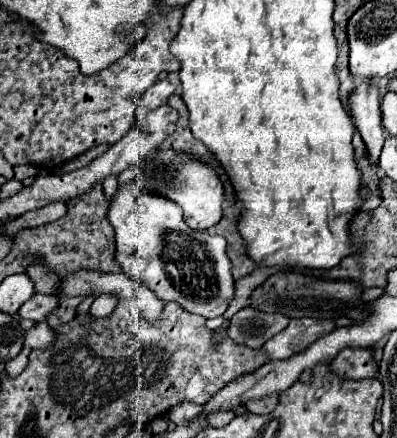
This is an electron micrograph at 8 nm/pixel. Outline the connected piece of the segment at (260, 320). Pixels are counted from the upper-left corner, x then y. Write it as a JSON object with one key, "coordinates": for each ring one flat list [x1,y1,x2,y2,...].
{"coordinates":[[242,308,236,312,228,326,228,336,242,346,260,348,264,344,264,336,274,336,286,328,290,322,284,314,264,314,254,308]]}

